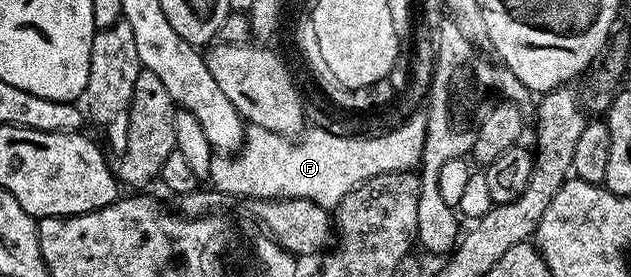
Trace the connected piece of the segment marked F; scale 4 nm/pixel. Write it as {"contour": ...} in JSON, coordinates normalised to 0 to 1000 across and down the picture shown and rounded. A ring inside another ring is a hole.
{"contour":[[[664,397],[631,451],[632,462],[620,458],[599,495],[536,495],[517,466],[493,458],[468,505],[396,455],[369,570],[342,570],[336,585],[330,650],[339,686],[372,715],[385,708],[395,729],[493,722],[509,751],[529,758],[561,675],[583,643],[664,603],[662,574],[670,574],[675,509],[675,404]]]}

